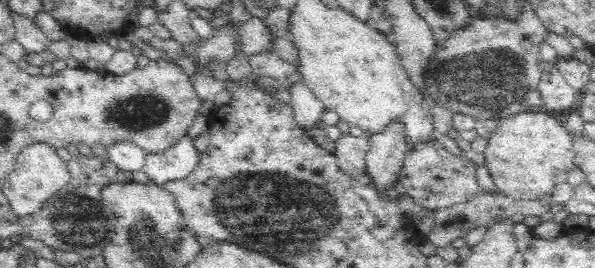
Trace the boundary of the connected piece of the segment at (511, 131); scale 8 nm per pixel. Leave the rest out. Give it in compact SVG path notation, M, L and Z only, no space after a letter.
M527 109L498 121L490 135L484 151L485 163L493 176L493 181L509 201L538 200L554 192L554 186L566 182L568 173L575 165L575 139L566 127L564 119L543 109Z

